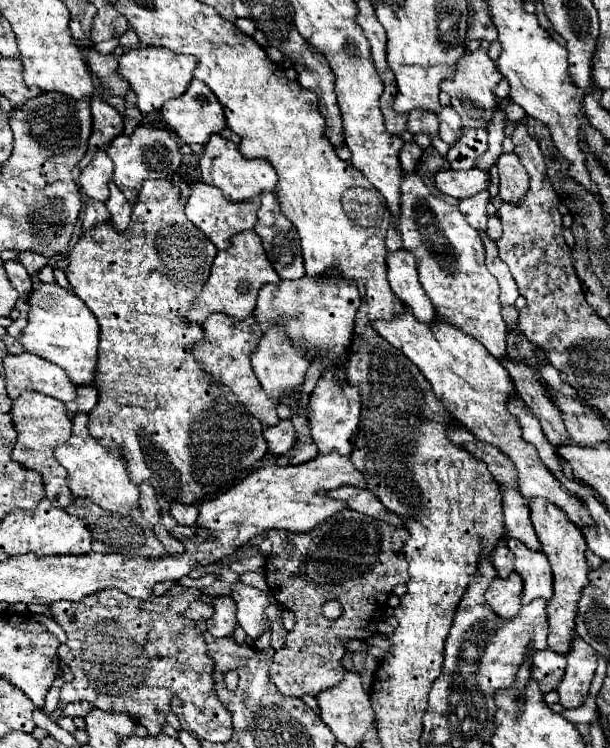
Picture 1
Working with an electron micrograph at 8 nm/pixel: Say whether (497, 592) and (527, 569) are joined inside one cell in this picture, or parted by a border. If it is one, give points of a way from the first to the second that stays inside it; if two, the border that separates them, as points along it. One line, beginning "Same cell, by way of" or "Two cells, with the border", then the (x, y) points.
Two cells, with the border (514, 572), (520, 575), (521, 580), (523, 580), (524, 592), (523, 594), (521, 594), (521, 604), (523, 605)

